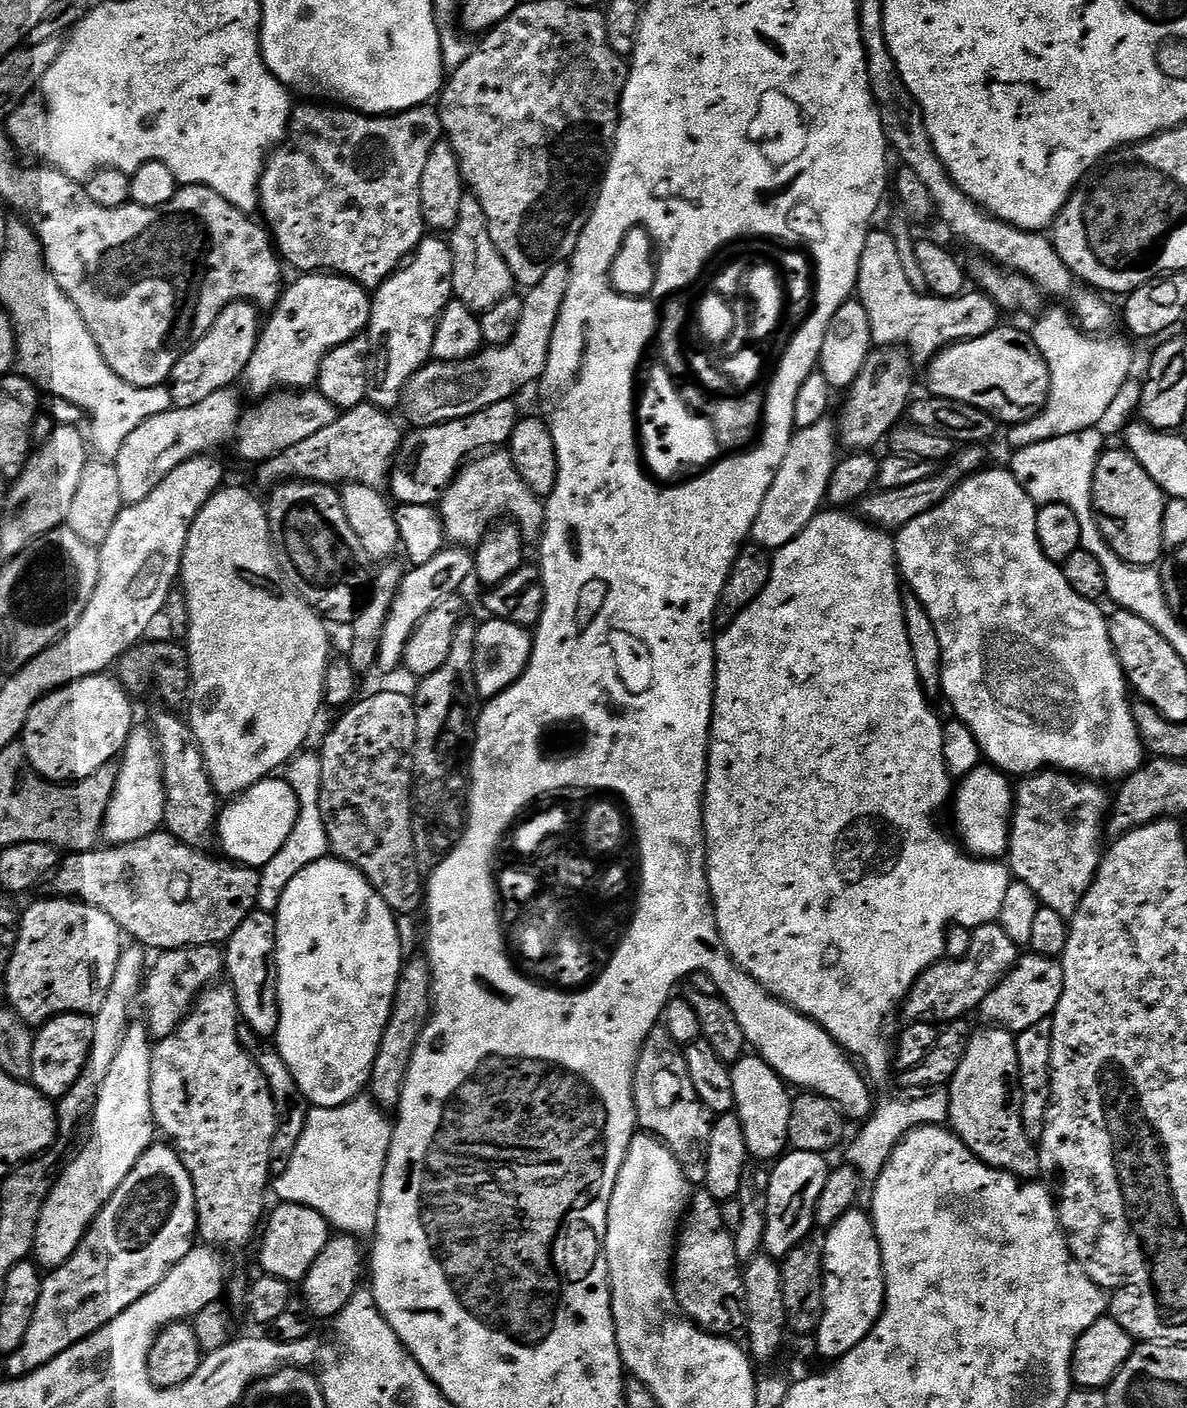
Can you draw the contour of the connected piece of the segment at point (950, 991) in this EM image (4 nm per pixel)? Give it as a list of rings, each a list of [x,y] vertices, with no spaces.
[[[1000,923],[983,924],[981,928],[973,931],[970,950],[961,960],[945,958],[939,964],[934,964],[926,969],[916,979],[914,986],[908,992],[908,997],[904,999],[902,1016],[904,1012],[905,1021],[915,1022],[921,1020],[927,1024],[937,1026],[948,1026],[954,1020],[965,1019],[969,1015],[967,1012],[975,1013],[986,998],[986,994],[990,994],[990,990],[994,990],[998,986],[998,982],[1002,982],[1002,978],[1006,978],[1009,970],[1016,967],[1017,959],[1018,946],[1006,935],[1006,930],[1002,930]]]

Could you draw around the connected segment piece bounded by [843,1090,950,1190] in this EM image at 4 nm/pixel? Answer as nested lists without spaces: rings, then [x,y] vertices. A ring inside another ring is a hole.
[[[928,1090],[923,1094],[916,1094],[913,1100],[888,1100],[884,1105],[877,1107],[872,1115],[867,1117],[864,1129],[851,1140],[843,1149],[844,1156],[849,1165],[855,1168],[860,1175],[861,1185],[865,1189],[875,1188],[886,1162],[890,1162],[890,1156],[904,1137],[910,1135],[916,1128],[925,1128],[928,1124],[941,1126],[948,1124],[948,1111],[950,1102],[948,1093],[944,1090]],[[849,1147],[849,1148],[848,1148]],[[848,1148],[848,1149],[847,1149]]]

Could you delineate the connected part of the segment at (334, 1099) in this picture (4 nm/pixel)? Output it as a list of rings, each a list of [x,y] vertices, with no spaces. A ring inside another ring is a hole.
[[[325,858],[306,866],[306,870],[300,871],[286,886],[282,894],[282,902],[276,907],[276,989],[278,990],[278,1002],[280,1003],[280,1021],[274,1037],[275,1051],[279,1052],[282,1062],[294,1074],[294,1082],[298,1082],[298,1090],[308,1100],[309,1105],[318,1108],[337,1108],[343,1104],[349,1104],[367,1089],[368,1079],[374,1066],[374,1054],[378,1054],[378,1042],[382,1042],[382,1030],[386,1030],[390,1010],[394,1002],[394,990],[398,986],[400,970],[404,966],[406,953],[400,945],[400,928],[396,913],[382,902],[382,898],[370,886],[370,882],[354,866],[350,866],[344,860]]]

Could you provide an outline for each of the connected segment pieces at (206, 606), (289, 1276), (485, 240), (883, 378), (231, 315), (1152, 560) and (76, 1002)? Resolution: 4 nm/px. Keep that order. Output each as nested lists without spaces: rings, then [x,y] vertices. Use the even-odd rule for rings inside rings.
[[[221,487],[220,491],[214,493],[210,502],[202,506],[198,518],[194,518],[194,526],[190,526],[186,550],[180,563],[179,575],[184,597],[190,610],[190,630],[186,637],[186,647],[192,671],[192,691],[186,720],[200,744],[206,762],[206,770],[216,788],[217,796],[221,798],[235,798],[247,788],[253,788],[259,780],[269,779],[275,773],[272,772],[275,768],[283,769],[292,757],[307,745],[304,743],[307,742],[308,735],[312,732],[312,723],[315,722],[316,715],[319,714],[324,704],[324,679],[330,663],[330,655],[328,656],[329,625],[325,623],[319,612],[314,611],[302,597],[292,591],[288,581],[284,579],[284,574],[280,570],[280,561],[276,559],[272,532],[268,529],[268,514],[265,505],[262,500],[260,504],[259,498],[251,496],[244,488],[228,487]]]
[[[301,1204],[275,1205],[277,1208],[267,1213],[266,1223],[262,1228],[264,1241],[260,1244],[260,1264],[267,1275],[282,1278],[289,1282],[303,1281],[304,1275],[314,1266],[314,1258],[322,1254],[322,1246],[326,1246],[330,1235],[328,1221],[318,1214],[318,1210],[307,1208]]]
[[[465,194],[462,198],[462,207],[458,210],[458,222],[450,233],[450,247],[454,262],[452,295],[455,299],[461,300],[471,312],[479,314],[490,310],[490,306],[498,306],[502,298],[513,295],[512,271],[510,266],[506,266],[498,246],[494,246],[494,238],[490,238],[486,210],[482,210],[482,202],[476,195]]]
[[[876,346],[866,358],[866,366],[862,366],[862,374],[853,382],[852,387],[847,389],[848,401],[840,412],[838,419],[838,440],[841,445],[848,447],[849,453],[872,452],[876,447],[887,441],[889,432],[905,419],[908,405],[914,399],[912,393],[912,368],[914,361],[908,354],[908,349],[903,346]]]
[[[233,300],[215,313],[212,325],[204,337],[197,339],[184,357],[174,366],[170,377],[172,403],[175,407],[198,406],[210,394],[232,388],[243,377],[246,366],[260,341],[262,312],[247,300]],[[261,316],[261,320],[260,320]]]
[[[1109,447],[1100,453],[1100,461],[1092,479],[1092,512],[1106,542],[1131,564],[1151,568],[1161,563],[1166,549],[1162,542],[1164,491],[1142,470],[1142,466],[1123,447]]]
[[[51,899],[40,900],[25,912],[23,909],[18,920],[16,945],[8,960],[8,973],[2,978],[4,992],[8,995],[7,1007],[17,1012],[29,1026],[43,1026],[53,1016],[95,1016],[98,1010],[102,1010],[102,1002],[110,991],[110,981],[114,979],[114,970],[122,951],[122,933],[110,914],[102,914],[102,910],[81,900]]]

